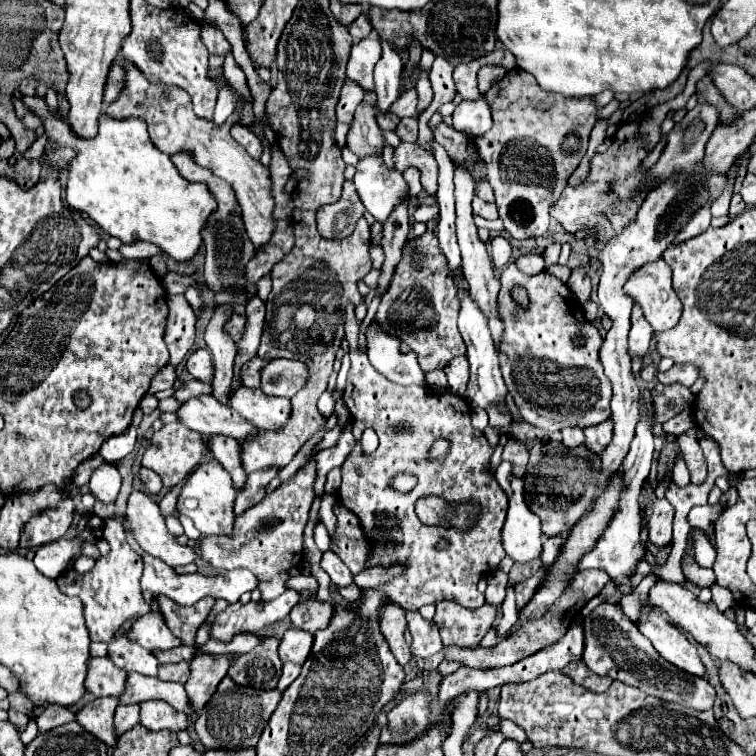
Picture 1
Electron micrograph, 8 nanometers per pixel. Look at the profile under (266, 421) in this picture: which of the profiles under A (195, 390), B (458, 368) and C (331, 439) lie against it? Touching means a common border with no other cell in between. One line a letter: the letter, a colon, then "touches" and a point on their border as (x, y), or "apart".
A: apart
B: apart
C: apart

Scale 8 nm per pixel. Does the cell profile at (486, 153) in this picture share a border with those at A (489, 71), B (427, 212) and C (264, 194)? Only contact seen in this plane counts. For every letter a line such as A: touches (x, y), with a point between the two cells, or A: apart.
A: touches (496, 82)
B: apart
C: apart

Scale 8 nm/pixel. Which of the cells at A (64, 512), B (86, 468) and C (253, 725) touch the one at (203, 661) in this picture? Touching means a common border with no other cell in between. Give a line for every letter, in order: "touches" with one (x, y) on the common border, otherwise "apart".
A: apart
B: apart
C: touches (214, 693)

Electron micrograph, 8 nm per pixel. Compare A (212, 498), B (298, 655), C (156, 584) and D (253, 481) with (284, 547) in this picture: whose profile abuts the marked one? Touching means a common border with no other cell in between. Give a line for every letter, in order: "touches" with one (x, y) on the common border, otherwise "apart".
A: touches (223, 534)
B: apart
C: touches (244, 568)
D: touches (252, 506)

